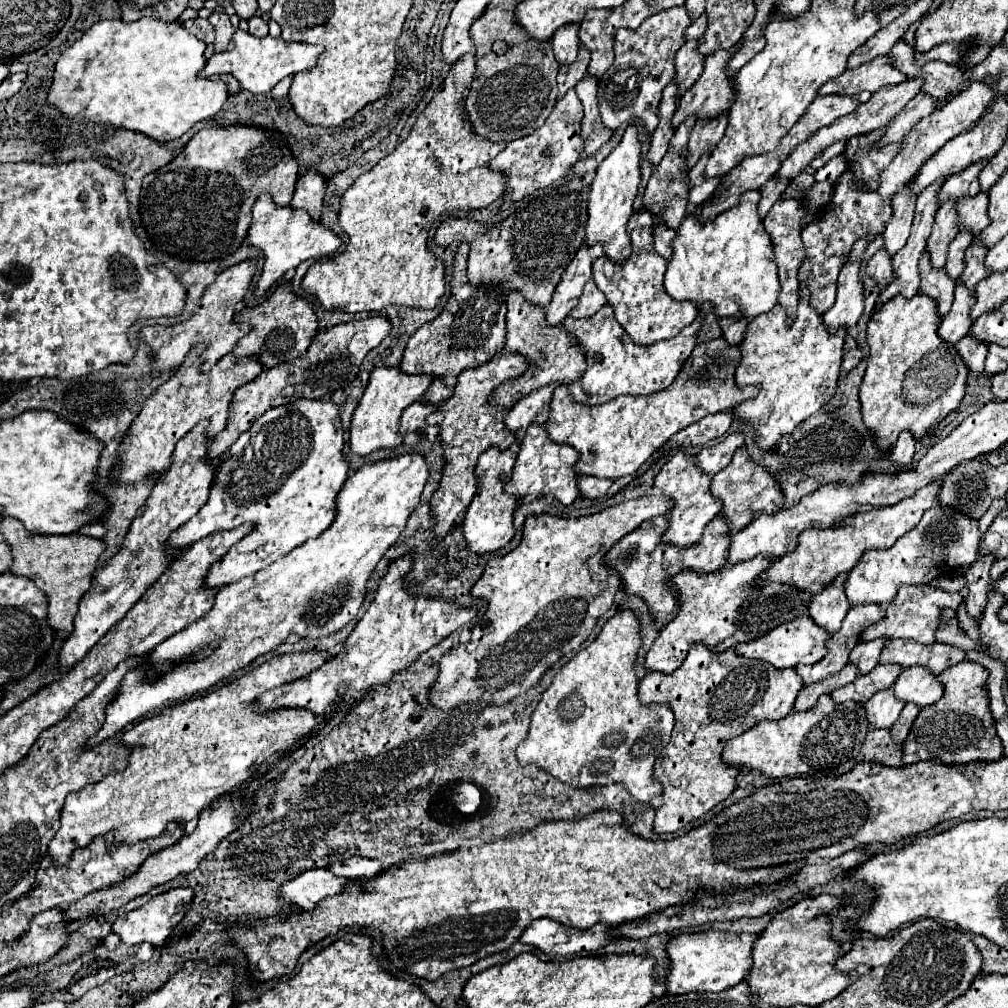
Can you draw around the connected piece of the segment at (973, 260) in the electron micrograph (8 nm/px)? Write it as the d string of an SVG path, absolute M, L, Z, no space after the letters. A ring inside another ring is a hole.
M974 245L966 249L964 271L962 271L962 275L960 275L956 281L962 283L970 293L974 293L976 285L978 285L978 283L988 275L988 273L986 273L986 267L982 265L986 253L988 253L986 249L974 249Z

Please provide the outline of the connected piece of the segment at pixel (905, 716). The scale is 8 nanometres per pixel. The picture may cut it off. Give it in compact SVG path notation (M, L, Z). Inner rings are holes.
M904 705L898 721L890 727L890 733L892 733L892 739L896 741L896 745L900 745L906 739L908 731L910 731L910 725L912 725L916 715L918 715L918 709L914 709L912 705Z

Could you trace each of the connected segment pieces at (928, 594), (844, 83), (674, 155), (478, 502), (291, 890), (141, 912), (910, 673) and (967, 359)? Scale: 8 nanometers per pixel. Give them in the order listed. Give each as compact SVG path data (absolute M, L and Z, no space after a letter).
M904 585L896 595L896 603L880 605L882 611L886 613L884 619L870 625L866 629L866 633L860 635L860 643L880 639L880 637L886 637L886 639L912 639L912 641L922 643L922 645L934 643L934 631L938 627L940 611L944 607L956 609L960 605L960 601L962 601L960 593L946 593L946 591L930 587L930 585Z
M876 57L870 63L864 63L856 69L848 69L836 79L830 79L826 85L820 87L818 95L830 95L830 93L842 93L842 95L858 95L860 91L878 91L884 85L898 85L906 81L906 75L900 73L890 65L890 59Z
M688 119L688 121L684 121L676 129L676 133L674 133L674 137L672 137L672 141L668 145L668 151L666 151L664 159L654 167L654 171L650 175L650 181L646 185L642 201L644 201L644 211L654 213L652 215L654 217L654 229L658 225L668 227L668 229L678 229L680 223L682 223L682 219L684 219L684 215L686 215L686 203L688 203L686 201L686 193L688 193L688 189L686 189L686 175L680 175L680 171L682 171L682 165L684 165L686 141L690 137L690 129L692 127L694 127L694 119Z
M488 449L478 459L478 465L476 465L478 493L462 519L464 541L466 541L468 551L474 555L494 553L494 551L502 549L504 545L508 545L514 535L512 513L516 509L516 497L506 497L506 493L502 493L502 485L506 485L506 481L510 479L514 461L516 461L514 451L500 451L500 449Z
M308 869L280 885L280 899L298 909L312 909L320 899L340 893L346 883L348 879L336 877L326 869Z
M180 887L180 889L170 889L166 893L154 895L150 901L146 901L142 907L128 911L124 915L120 915L114 923L112 923L112 933L116 933L120 937L120 941L124 945L138 945L138 943L152 943L156 947L164 945L168 941L168 937L172 935L172 929L180 923L180 919L184 917L184 907L186 903L192 901L192 889L188 887Z
M918 667L904 669L898 675L892 691L896 699L904 703L914 703L918 709L924 709L942 697L942 685L938 685L936 677Z
M966 335L954 347L956 347L958 355L962 357L962 361L966 363L970 375L984 373L984 359L986 359L986 353L988 353L988 345L978 345L978 341L974 341L970 335Z

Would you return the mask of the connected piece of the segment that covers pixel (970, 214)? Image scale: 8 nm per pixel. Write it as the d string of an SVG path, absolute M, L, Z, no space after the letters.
M978 193L974 197L966 197L966 201L958 201L956 205L958 231L970 231L972 235L976 235L988 225L986 201L988 201L986 193Z

